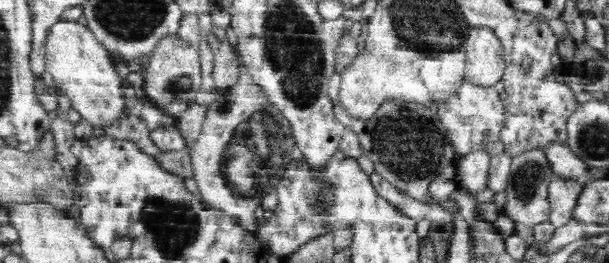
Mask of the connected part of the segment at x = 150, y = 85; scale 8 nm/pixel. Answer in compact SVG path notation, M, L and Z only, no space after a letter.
M178 34L170 35L157 45L154 54L150 57L150 64L143 71L143 88L146 95L153 97L153 99L149 99L150 103L162 109L171 105L175 99L167 99L167 97L175 95L175 93L169 93L167 87L171 87L171 83L175 83L175 79L183 77L183 75L185 77L200 75L199 50L189 46L189 43L180 38Z

